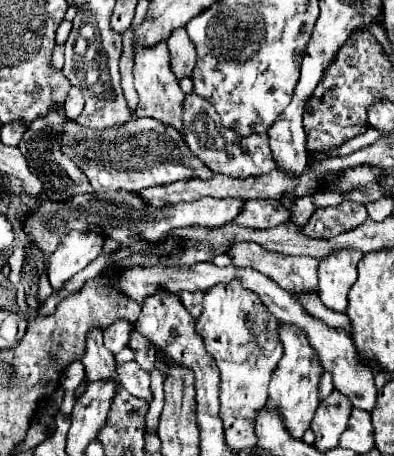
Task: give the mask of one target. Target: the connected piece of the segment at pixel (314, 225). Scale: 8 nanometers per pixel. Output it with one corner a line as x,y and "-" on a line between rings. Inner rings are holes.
345,201
345,205
339,207
317,209
311,215
309,223
303,227
303,235
313,239
331,239
339,233
355,229
365,219
367,219
365,205
353,205
351,201

